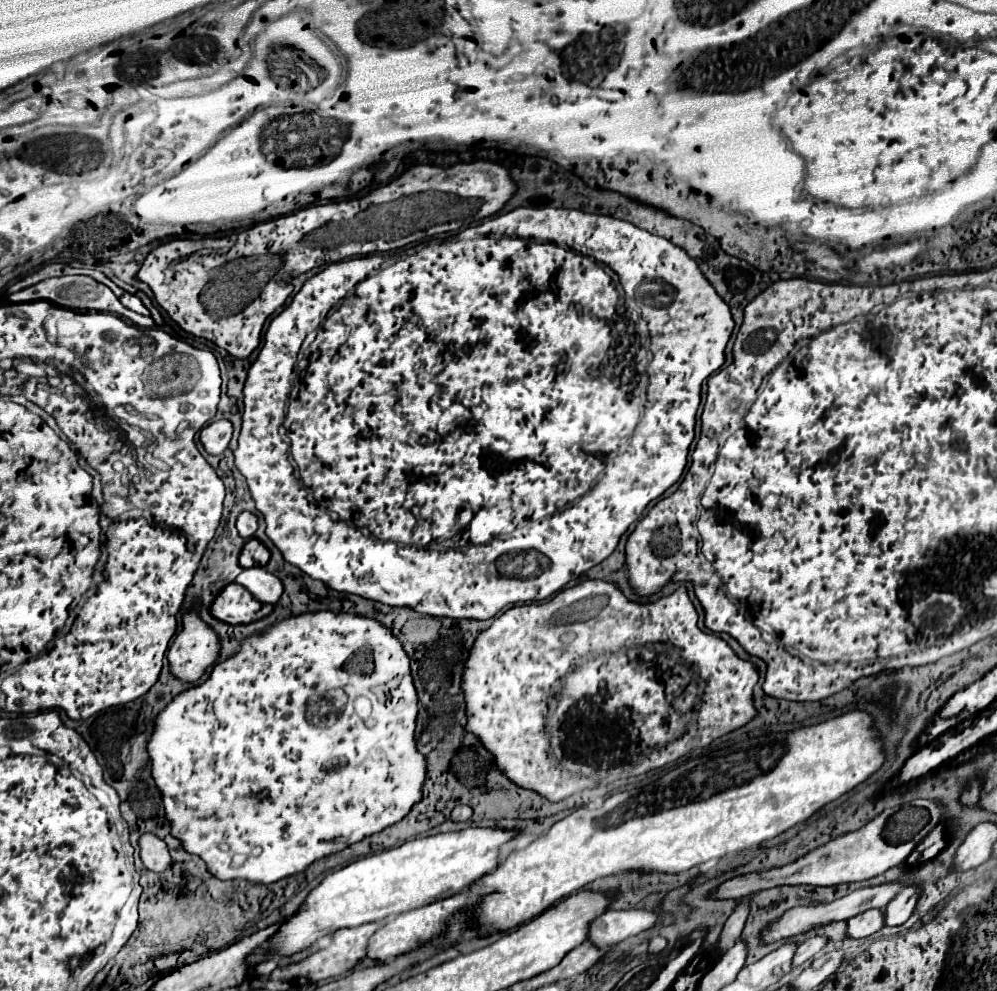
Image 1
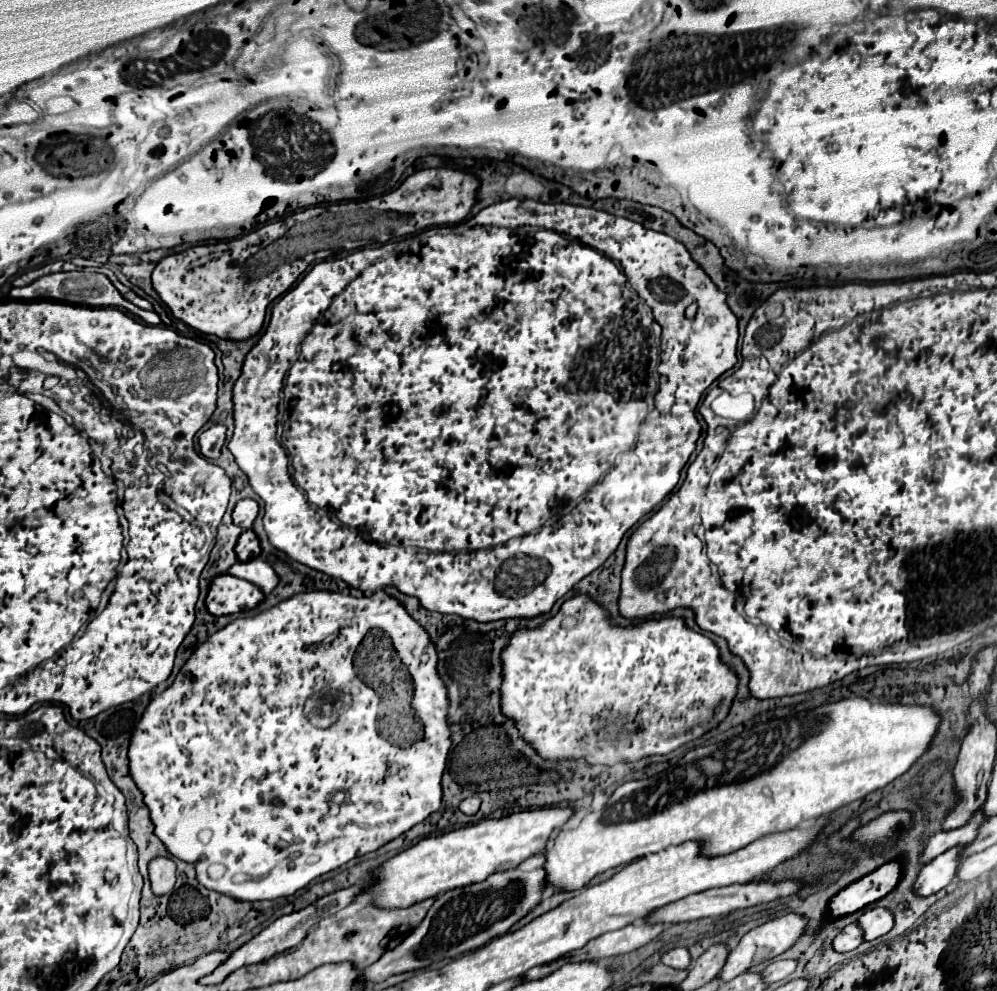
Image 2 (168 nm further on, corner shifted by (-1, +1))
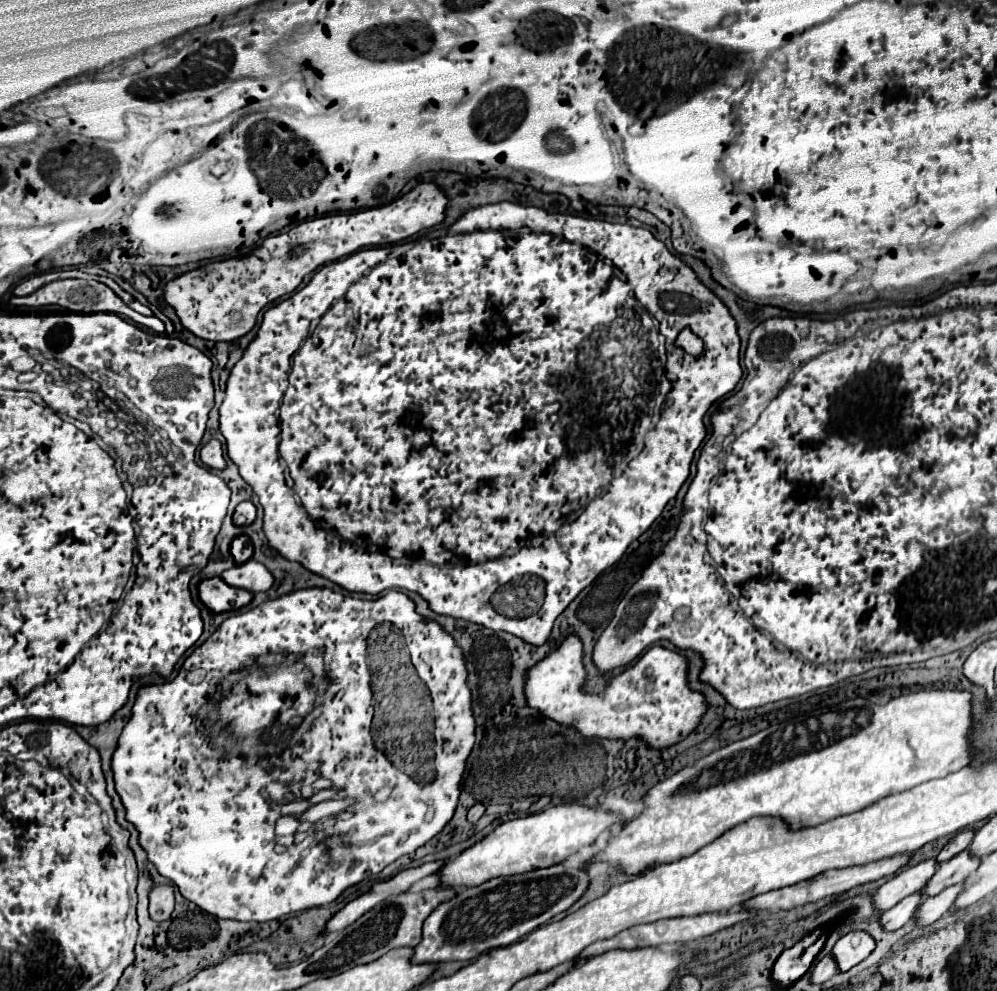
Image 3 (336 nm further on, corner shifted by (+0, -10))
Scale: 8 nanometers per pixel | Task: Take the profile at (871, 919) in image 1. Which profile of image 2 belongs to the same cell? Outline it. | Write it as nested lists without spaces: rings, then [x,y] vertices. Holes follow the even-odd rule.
[[[852,922],[834,938],[834,950],[848,952],[848,950],[858,948],[862,942],[864,942],[864,934],[860,932],[860,924]]]

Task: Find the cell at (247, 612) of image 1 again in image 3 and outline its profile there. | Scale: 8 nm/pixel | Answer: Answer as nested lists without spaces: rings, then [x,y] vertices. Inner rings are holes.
[[[209,577],[199,583],[199,597],[213,613],[223,613],[241,609],[253,599],[253,593],[247,589],[231,587],[221,577]]]

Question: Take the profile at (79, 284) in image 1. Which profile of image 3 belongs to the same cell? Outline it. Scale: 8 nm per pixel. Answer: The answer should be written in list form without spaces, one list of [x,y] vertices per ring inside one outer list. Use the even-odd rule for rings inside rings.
[[[59,279],[59,281],[53,281],[45,287],[41,287],[39,291],[27,295],[27,297],[11,297],[11,303],[13,305],[29,305],[29,307],[41,307],[41,305],[61,305],[69,311],[75,311],[75,313],[99,313],[99,311],[105,311],[105,313],[117,313],[121,317],[127,317],[131,319],[133,323],[137,325],[143,325],[155,333],[165,333],[165,325],[161,319],[157,317],[145,317],[137,311],[133,311],[131,307],[127,307],[107,285],[99,283],[99,281],[85,281],[85,279]]]

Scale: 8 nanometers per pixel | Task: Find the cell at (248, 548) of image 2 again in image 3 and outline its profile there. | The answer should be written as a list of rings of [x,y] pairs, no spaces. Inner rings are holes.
[[[237,535],[233,539],[233,543],[231,543],[231,553],[233,553],[233,557],[235,557],[237,563],[245,563],[251,557],[251,553],[253,553],[253,545],[251,545],[249,537]]]

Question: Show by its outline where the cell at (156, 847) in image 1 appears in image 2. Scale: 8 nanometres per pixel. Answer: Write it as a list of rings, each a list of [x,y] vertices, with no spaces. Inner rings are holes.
[[[156,856],[148,864],[150,872],[150,882],[152,882],[152,892],[154,894],[166,894],[172,892],[174,882],[176,882],[176,862],[168,856]]]

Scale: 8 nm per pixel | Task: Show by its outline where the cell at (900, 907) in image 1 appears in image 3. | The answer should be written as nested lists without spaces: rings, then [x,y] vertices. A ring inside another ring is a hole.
[[[851,931],[835,943],[831,955],[839,971],[849,971],[857,963],[861,963],[865,957],[869,957],[873,949],[875,949],[875,941],[865,931]]]

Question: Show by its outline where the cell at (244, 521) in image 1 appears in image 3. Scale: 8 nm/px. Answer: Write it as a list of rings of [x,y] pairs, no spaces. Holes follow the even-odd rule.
[[[243,501],[237,505],[233,513],[235,525],[251,525],[255,521],[255,505],[251,501]]]

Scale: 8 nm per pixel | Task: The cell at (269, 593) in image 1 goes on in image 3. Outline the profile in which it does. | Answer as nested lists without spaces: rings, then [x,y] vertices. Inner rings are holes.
[[[249,559],[247,563],[233,565],[231,569],[221,573],[221,579],[227,581],[229,585],[235,585],[235,587],[241,587],[241,589],[247,589],[253,593],[267,591],[273,585],[271,571],[255,559]]]

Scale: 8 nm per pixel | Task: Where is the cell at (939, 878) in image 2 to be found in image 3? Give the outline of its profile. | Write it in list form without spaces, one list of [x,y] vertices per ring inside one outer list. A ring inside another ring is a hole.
[[[915,893],[915,895],[907,897],[907,899],[899,901],[891,911],[885,911],[885,913],[879,917],[881,927],[883,927],[885,931],[889,931],[889,933],[901,929],[901,927],[913,917],[913,913],[915,913],[917,905],[921,903],[921,899],[923,899],[923,897],[921,897],[919,893]]]

